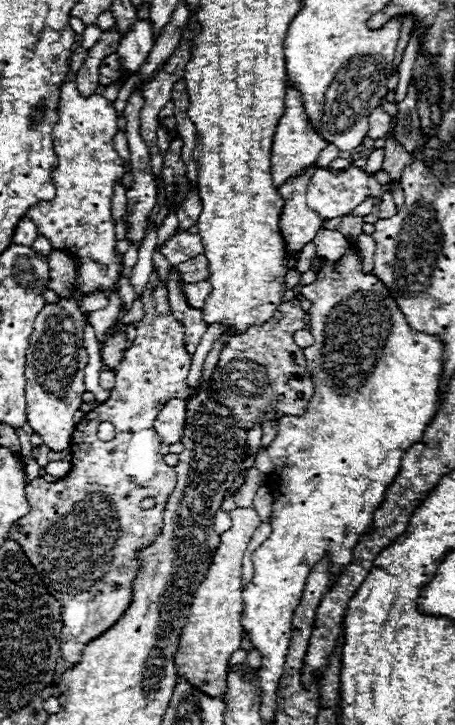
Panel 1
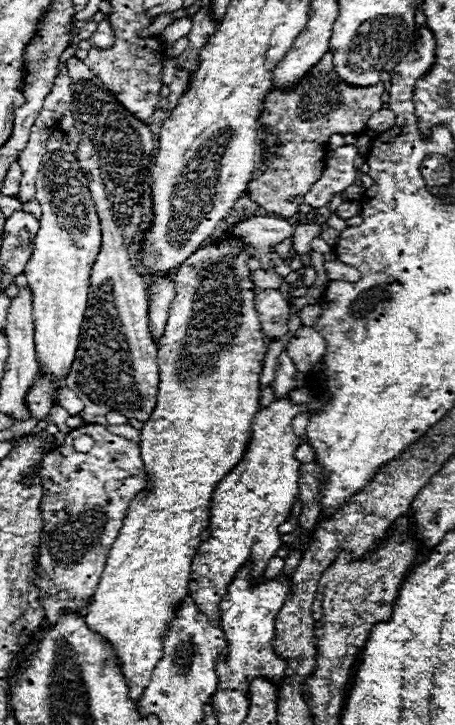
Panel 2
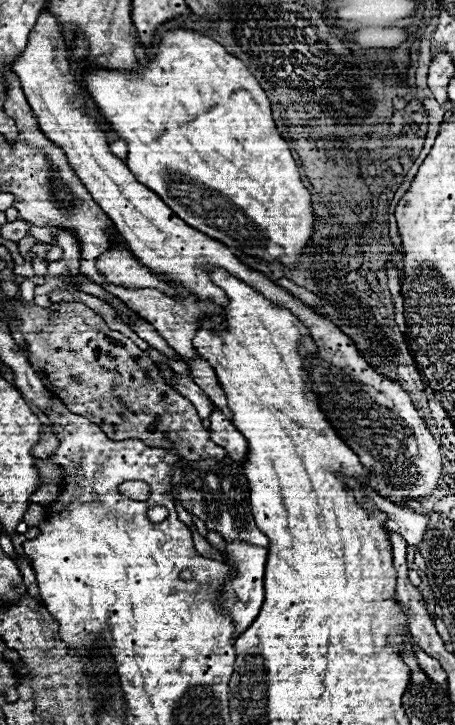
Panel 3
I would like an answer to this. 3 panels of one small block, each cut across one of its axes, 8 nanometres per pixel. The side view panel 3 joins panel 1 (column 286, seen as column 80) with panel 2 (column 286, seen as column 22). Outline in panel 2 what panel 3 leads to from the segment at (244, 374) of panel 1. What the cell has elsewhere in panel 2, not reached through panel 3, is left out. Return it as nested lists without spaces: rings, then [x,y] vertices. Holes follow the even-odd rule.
[[[262,290],[256,294],[256,312],[260,312],[260,326],[268,342],[276,342],[288,334],[290,306],[278,290]]]

